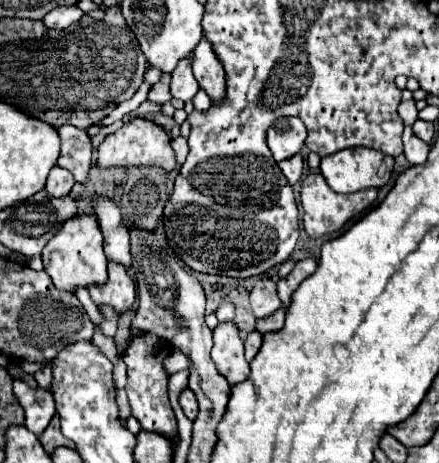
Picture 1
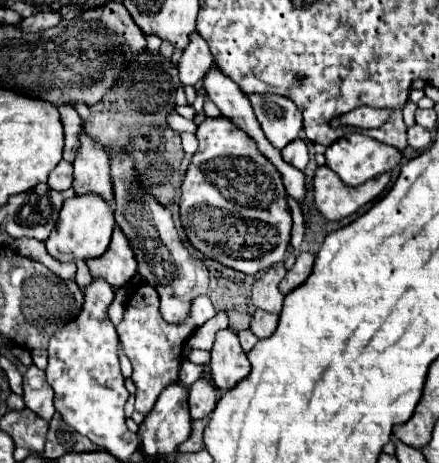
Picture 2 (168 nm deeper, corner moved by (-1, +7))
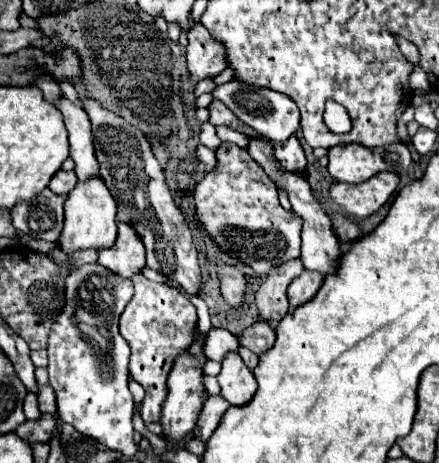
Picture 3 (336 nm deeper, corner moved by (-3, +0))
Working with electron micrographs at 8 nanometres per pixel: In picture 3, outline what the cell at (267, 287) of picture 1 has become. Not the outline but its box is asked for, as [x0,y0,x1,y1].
[256,260,304,328]

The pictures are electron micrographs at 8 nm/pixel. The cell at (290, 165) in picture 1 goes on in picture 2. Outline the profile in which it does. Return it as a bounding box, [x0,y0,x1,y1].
[282,137,308,169]

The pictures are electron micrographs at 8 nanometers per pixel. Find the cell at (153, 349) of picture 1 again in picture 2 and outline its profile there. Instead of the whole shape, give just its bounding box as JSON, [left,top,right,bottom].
[116,283,216,415]

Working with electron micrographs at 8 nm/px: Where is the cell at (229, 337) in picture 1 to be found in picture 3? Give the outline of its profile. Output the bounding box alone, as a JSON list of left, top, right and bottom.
[216,352,256,406]

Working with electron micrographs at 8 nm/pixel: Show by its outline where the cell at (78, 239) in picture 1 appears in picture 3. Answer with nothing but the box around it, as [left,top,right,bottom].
[60,178,116,254]

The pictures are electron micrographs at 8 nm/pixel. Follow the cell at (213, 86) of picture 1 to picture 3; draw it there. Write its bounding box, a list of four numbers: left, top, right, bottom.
[248,138,340,274]

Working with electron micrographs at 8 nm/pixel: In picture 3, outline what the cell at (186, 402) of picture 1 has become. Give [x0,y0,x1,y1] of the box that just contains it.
[194,396,230,442]

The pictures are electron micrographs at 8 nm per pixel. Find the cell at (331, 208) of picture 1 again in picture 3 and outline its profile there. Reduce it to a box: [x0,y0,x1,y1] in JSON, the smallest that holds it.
[330,172,398,218]

